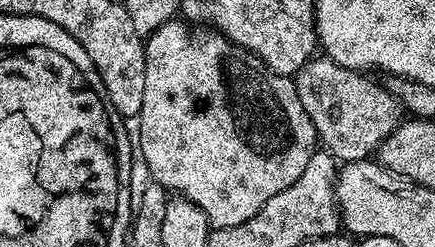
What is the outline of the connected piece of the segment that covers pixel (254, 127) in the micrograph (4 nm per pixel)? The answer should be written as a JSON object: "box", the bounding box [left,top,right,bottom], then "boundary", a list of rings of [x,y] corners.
{"box":[138,18,318,228],"boundary":[[[173,18],[167,20],[162,26],[158,26],[158,30],[151,32],[144,40],[146,91],[142,98],[142,110],[139,114],[138,155],[146,162],[149,177],[155,183],[167,188],[169,193],[179,194],[181,197],[187,198],[194,206],[198,206],[198,210],[202,210],[202,214],[206,214],[212,228],[242,226],[242,222],[254,218],[254,214],[258,214],[258,210],[262,210],[262,206],[266,206],[266,202],[270,202],[270,198],[274,198],[274,194],[286,190],[286,186],[294,186],[294,182],[298,182],[298,178],[302,178],[312,153],[318,148],[316,131],[310,122],[310,114],[306,114],[306,109],[302,106],[302,98],[298,98],[298,90],[293,77],[274,74],[274,70],[266,67],[253,52],[246,52],[233,46],[228,39],[215,30],[205,31],[208,32],[205,36],[191,36],[187,27],[189,28],[189,25],[183,19]]]}

